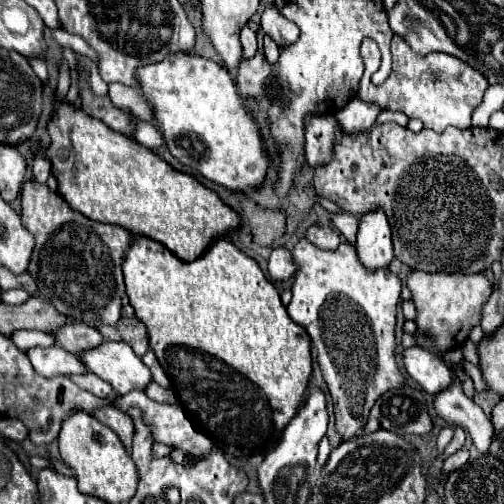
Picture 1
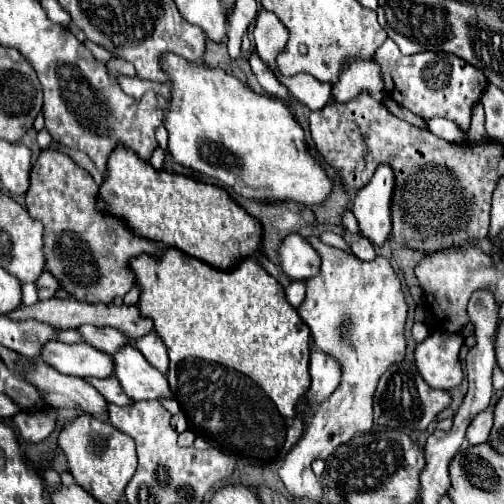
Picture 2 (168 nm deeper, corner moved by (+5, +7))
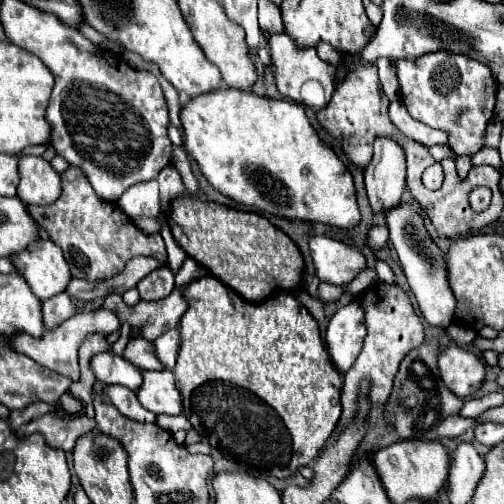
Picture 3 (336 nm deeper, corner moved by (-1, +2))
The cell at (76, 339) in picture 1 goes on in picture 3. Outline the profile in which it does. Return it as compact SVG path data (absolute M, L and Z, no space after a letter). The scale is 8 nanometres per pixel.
M131 337L125 345L125 351L123 351L123 357L137 365L139 369L163 369L163 365L159 365L159 359L155 357L155 349L153 349L153 343L143 339L143 337Z

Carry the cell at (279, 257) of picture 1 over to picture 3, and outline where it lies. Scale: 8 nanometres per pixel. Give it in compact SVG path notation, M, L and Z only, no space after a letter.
M325 235L311 237L309 249L317 279L323 283L345 285L359 273L359 269L365 269L365 257L359 251L331 237Z

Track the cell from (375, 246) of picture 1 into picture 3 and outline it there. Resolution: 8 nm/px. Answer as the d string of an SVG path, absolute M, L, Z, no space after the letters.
M375 139L371 165L365 169L365 189L375 215L385 215L405 193L405 153L397 141Z

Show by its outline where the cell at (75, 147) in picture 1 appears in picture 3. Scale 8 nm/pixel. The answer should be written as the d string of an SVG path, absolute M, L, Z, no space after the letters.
M181 195L171 201L165 219L181 249L247 301L265 301L273 289L291 291L301 283L303 257L299 249L283 231L277 231L257 213L237 211L203 197Z

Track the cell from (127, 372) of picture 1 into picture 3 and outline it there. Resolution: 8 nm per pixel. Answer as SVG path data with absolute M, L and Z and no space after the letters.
M167 369L161 371L141 371L143 383L135 391L141 405L155 415L179 415L183 411L181 393L175 387L175 375Z

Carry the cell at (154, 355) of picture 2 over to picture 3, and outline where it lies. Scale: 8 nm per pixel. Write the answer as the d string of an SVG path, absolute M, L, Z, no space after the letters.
M177 329L167 331L157 341L153 341L153 345L155 345L157 359L163 363L163 367L173 369L175 359L177 359L177 349L179 349L179 331Z

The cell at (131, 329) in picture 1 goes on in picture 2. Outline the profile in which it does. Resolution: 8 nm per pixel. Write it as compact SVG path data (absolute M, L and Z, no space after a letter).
M49 298L49 300L39 300L33 306L21 306L15 312L7 314L13 320L41 320L47 324L53 324L61 330L67 328L79 328L83 324L93 324L93 326L111 326L121 330L125 336L129 336L131 340L137 340L145 334L149 334L153 330L153 322L148 318L141 318L139 314L139 306L115 306L115 304L85 304L85 302L77 302L73 298Z

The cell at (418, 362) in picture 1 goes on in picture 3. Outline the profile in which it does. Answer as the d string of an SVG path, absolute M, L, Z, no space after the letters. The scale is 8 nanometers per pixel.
M455 343L447 345L439 353L437 365L439 365L441 381L457 397L475 393L485 377L485 365L481 363L481 359L473 351L463 349Z

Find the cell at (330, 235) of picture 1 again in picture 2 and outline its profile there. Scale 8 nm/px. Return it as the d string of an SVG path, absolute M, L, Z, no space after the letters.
M323 232L323 234L321 234L321 242L323 242L323 244L329 244L329 246L333 246L333 248L339 248L339 250L343 250L343 252L353 254L351 248L349 248L349 244L347 244L341 236L337 236L337 234L333 234L333 232Z

